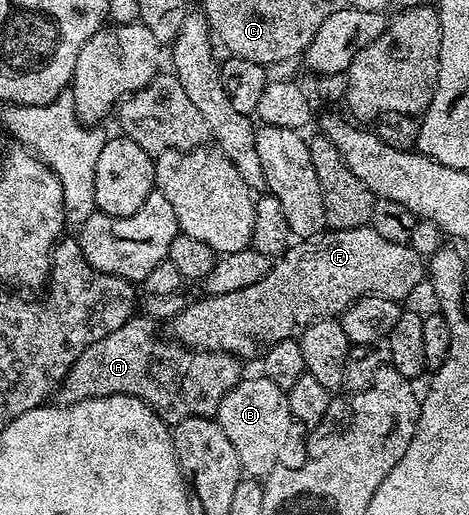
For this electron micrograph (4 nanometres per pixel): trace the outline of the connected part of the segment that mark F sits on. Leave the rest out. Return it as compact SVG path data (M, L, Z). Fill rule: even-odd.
M368 225L353 229L328 229L317 237L305 237L289 244L281 257L275 258L266 279L258 279L242 291L230 295L201 296L201 301L185 304L184 310L170 321L171 336L187 349L204 349L207 353L230 353L233 357L247 359L263 354L274 343L299 338L310 323L327 317L339 318L353 303L363 297L385 297L403 302L426 281L426 261L415 253L411 244L390 243Z

